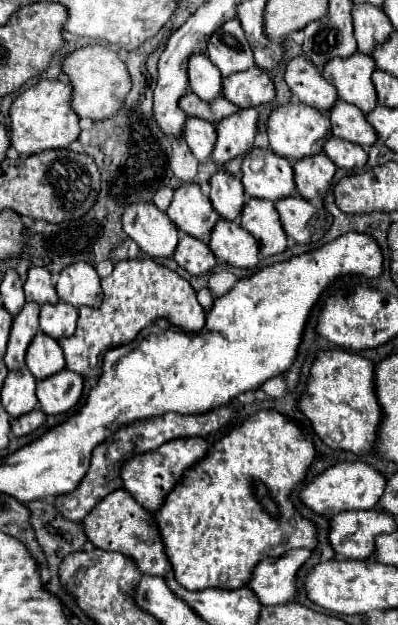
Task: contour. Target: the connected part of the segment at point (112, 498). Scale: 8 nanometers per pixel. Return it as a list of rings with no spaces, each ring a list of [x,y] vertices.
[[[117,489],[115,493],[109,493],[105,501],[101,501],[85,517],[83,527],[91,543],[95,543],[99,549],[119,551],[133,557],[143,573],[161,575],[161,577],[165,577],[165,573],[171,573],[171,565],[165,553],[163,539],[159,535],[155,515],[149,509],[145,509],[141,503],[137,503],[133,495],[129,495],[125,489]]]

